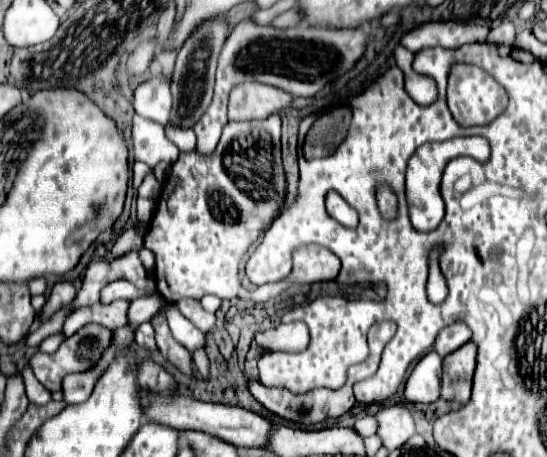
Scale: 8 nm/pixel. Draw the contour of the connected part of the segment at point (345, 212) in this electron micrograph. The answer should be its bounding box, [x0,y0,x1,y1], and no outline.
[325,191,357,228]

